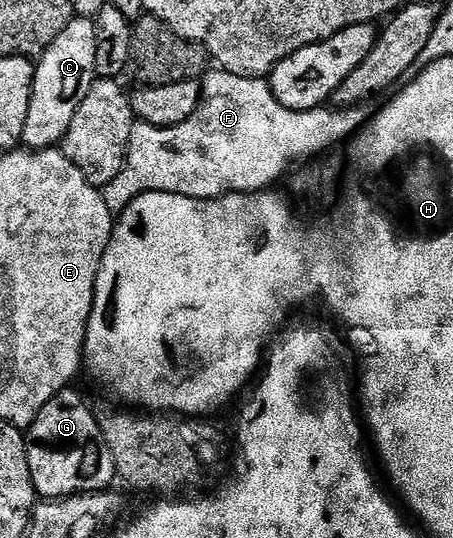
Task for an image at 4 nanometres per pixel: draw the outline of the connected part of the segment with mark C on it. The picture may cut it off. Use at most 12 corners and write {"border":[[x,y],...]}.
{"border":[[96,21],[36,64],[23,143],[57,147],[96,81]]}

